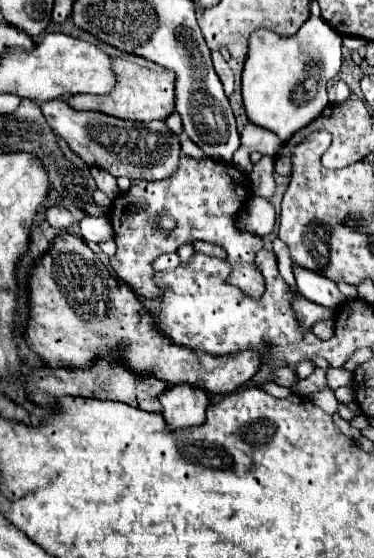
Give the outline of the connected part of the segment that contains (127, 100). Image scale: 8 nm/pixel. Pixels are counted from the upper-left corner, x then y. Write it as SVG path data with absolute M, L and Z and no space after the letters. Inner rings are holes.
M122 57L114 59L116 87L106 95L70 95L66 103L76 111L100 111L118 119L154 121L166 119L174 111L174 73L166 69L146 69Z

